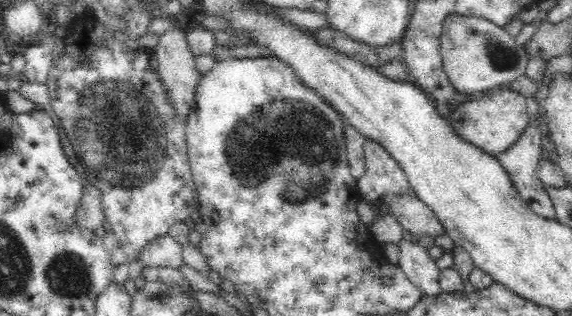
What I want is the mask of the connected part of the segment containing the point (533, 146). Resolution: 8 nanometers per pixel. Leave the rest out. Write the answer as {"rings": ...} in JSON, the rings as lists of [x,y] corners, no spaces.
{"rings":[[[539,116],[534,121],[528,121],[528,125],[522,130],[522,135],[505,152],[499,153],[496,157],[507,175],[511,177],[515,189],[519,191],[521,197],[529,203],[531,210],[539,216],[548,219],[556,218],[556,210],[552,198],[549,198],[548,192],[545,192],[544,185],[538,175],[539,163],[541,160],[542,135],[539,131]]]}

